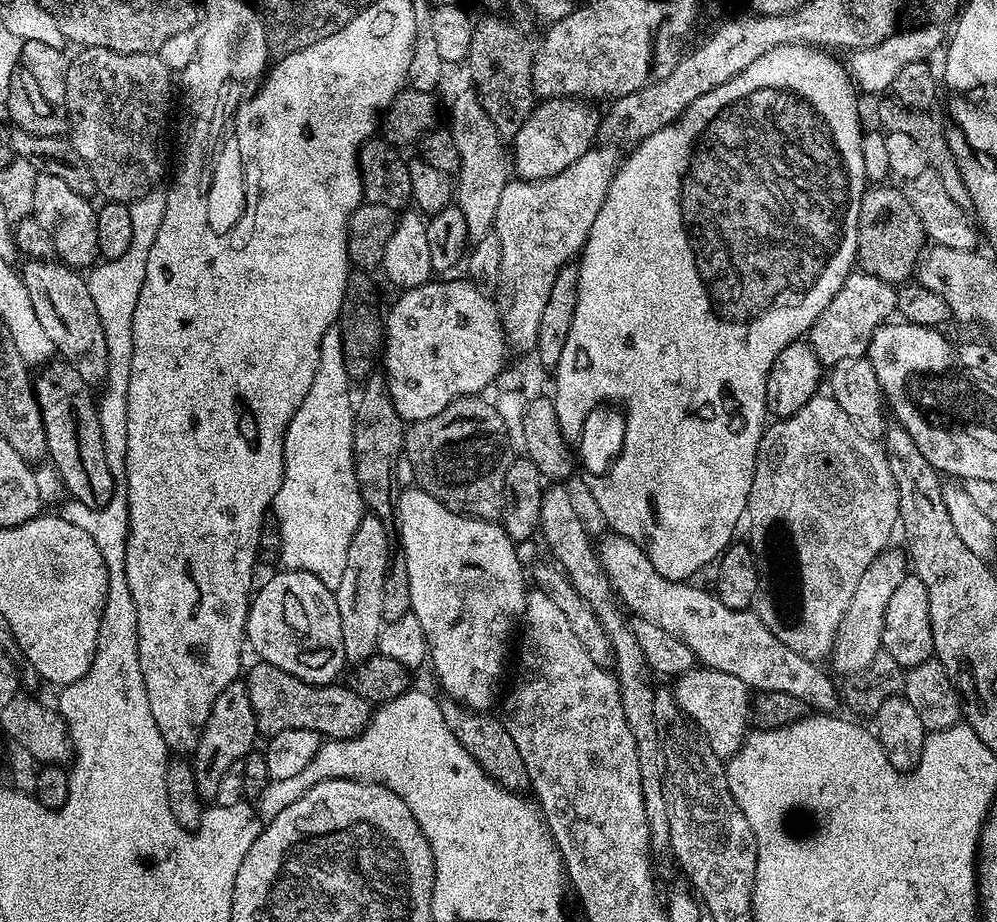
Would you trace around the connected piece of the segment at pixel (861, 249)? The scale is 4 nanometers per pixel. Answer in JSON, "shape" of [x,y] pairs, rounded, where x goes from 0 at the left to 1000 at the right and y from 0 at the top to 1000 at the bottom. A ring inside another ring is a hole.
{"shape":[[[875,202],[868,207],[867,217],[861,223],[863,232],[863,253],[861,254],[861,286],[866,294],[875,295],[881,302],[896,310],[903,310],[912,303],[911,290],[916,290],[915,259],[925,252],[925,240],[919,232],[906,207],[892,202]]]}

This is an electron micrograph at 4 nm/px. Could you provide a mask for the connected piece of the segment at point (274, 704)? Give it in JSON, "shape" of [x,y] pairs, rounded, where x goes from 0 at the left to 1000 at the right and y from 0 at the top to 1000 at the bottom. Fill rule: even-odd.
{"shape":[[[257,718],[249,729],[247,741],[258,791],[269,798],[283,792],[310,790],[325,800],[353,803],[373,780],[374,765],[357,751],[348,745],[312,742],[274,720]]]}

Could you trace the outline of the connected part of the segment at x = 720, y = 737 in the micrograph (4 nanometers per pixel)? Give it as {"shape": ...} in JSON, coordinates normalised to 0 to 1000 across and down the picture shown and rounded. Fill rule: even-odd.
{"shape":[[[699,722],[677,734],[676,754],[683,772],[702,791],[708,799],[712,813],[723,822],[732,822],[746,808],[746,800],[752,793],[752,747],[744,740],[744,735],[736,735],[736,731],[728,731],[724,727],[716,727],[709,722]]]}

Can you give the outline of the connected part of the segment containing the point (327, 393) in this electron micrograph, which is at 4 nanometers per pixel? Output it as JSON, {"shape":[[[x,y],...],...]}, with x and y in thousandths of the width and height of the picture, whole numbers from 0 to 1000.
{"shape":[[[331,362],[326,366],[325,372],[321,379],[321,397],[317,402],[315,414],[303,440],[297,446],[293,452],[292,459],[289,460],[289,471],[285,474],[285,522],[281,525],[280,531],[277,534],[275,543],[275,560],[281,569],[281,578],[283,579],[283,597],[279,601],[279,607],[282,607],[284,615],[289,618],[299,620],[310,620],[315,623],[319,628],[323,629],[328,638],[337,639],[343,631],[343,623],[347,623],[347,614],[349,613],[349,600],[353,598],[353,588],[357,584],[357,577],[361,573],[361,565],[367,559],[367,548],[363,536],[361,535],[361,524],[357,517],[357,496],[355,493],[355,479],[357,471],[355,467],[355,434],[349,431],[349,416],[351,418],[351,409],[347,398],[347,373],[340,363]]]}

